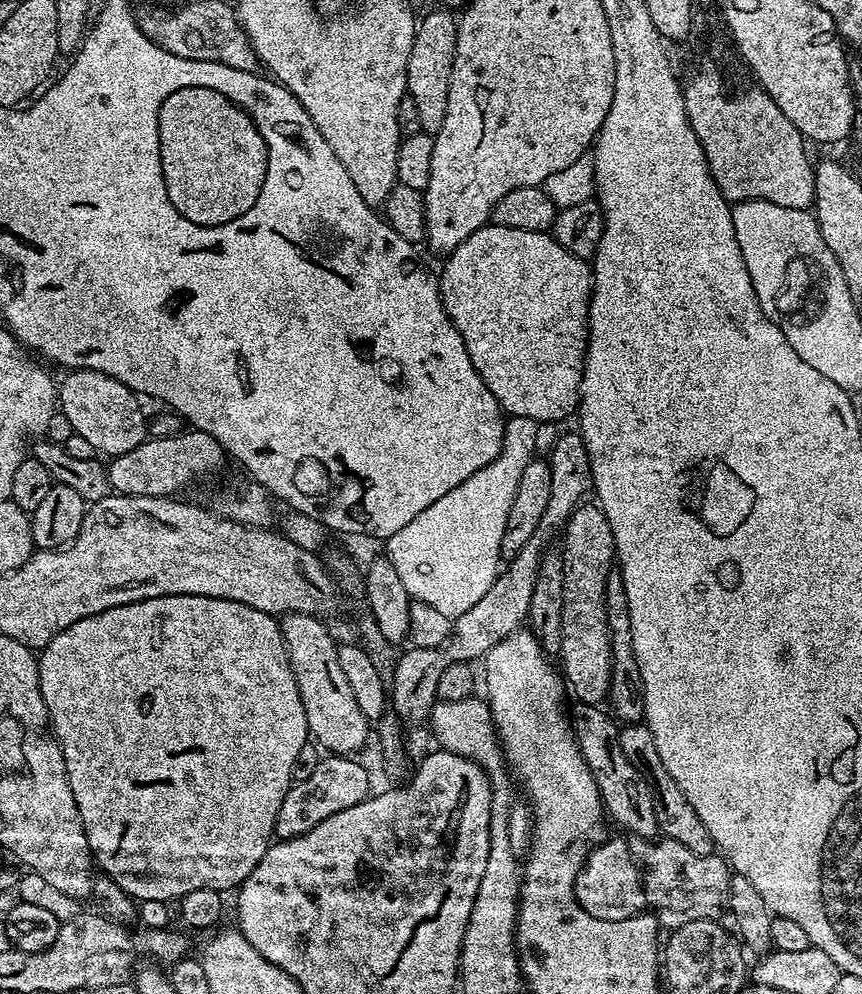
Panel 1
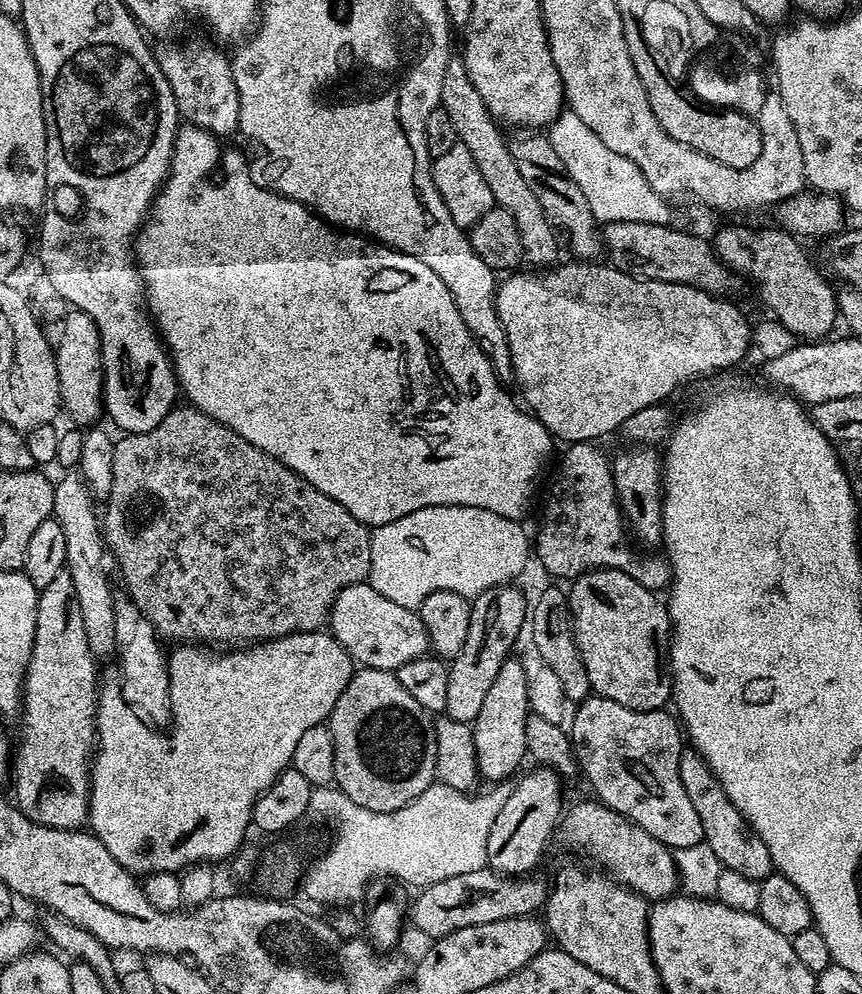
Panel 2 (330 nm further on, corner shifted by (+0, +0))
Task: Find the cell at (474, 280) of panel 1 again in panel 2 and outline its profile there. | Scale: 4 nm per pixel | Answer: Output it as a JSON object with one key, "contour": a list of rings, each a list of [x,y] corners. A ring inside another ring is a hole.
{"contour":[[[580,258],[580,259],[577,259],[577,260],[576,260],[576,261],[575,261],[575,262],[572,262],[572,263],[576,263],[576,264],[563,264],[563,262],[560,262],[560,263],[557,263],[557,264],[556,264],[556,265],[555,265],[555,268],[554,268],[554,270],[532,270],[532,271],[536,271],[536,272],[520,272],[520,271],[521,271],[521,270],[516,270],[516,271],[513,271],[513,272],[512,272],[512,273],[511,273],[511,274],[508,274],[508,275],[505,275],[505,276],[508,276],[508,277],[506,277],[506,278],[505,278],[505,280],[504,280],[504,277],[503,277],[503,279],[501,279],[501,280],[500,280],[500,281],[499,281],[499,284],[498,284],[498,287],[497,287],[497,290],[496,290],[496,309],[497,309],[497,310],[498,310],[498,318],[499,318],[499,319],[500,319],[500,321],[501,321],[501,322],[502,322],[502,330],[504,330],[504,331],[505,331],[505,332],[506,332],[506,342],[508,342],[508,343],[509,343],[509,344],[510,344],[510,358],[511,358],[511,359],[512,359],[512,369],[513,369],[513,370],[514,370],[514,374],[515,374],[515,375],[516,375],[516,378],[515,378],[515,381],[514,381],[514,384],[515,384],[515,387],[516,387],[516,386],[518,386],[518,387],[520,387],[520,392],[521,392],[521,394],[522,394],[522,395],[524,395],[524,400],[525,400],[525,401],[524,401],[524,400],[523,400],[523,403],[524,403],[524,404],[525,404],[525,405],[526,405],[526,408],[527,408],[527,411],[529,411],[529,412],[531,412],[531,413],[532,413],[532,415],[533,415],[533,416],[535,416],[535,417],[536,417],[536,419],[538,419],[538,420],[540,420],[540,421],[541,421],[541,422],[542,422],[542,426],[546,426],[546,430],[547,430],[547,431],[548,431],[548,432],[550,432],[550,433],[552,433],[552,435],[553,435],[553,437],[555,437],[555,439],[556,439],[556,440],[557,440],[557,441],[560,441],[560,440],[564,440],[564,441],[563,441],[563,442],[596,442],[596,441],[599,441],[599,439],[598,439],[598,438],[599,438],[599,436],[604,436],[604,435],[606,435],[606,434],[607,434],[607,432],[613,432],[613,433],[615,433],[615,432],[616,432],[616,431],[617,431],[617,430],[619,430],[619,429],[620,429],[620,427],[621,427],[621,426],[622,426],[622,422],[626,422],[626,418],[630,418],[630,414],[638,414],[638,410],[642,410],[642,409],[643,409],[643,408],[648,408],[648,407],[650,407],[650,406],[651,406],[651,405],[652,405],[652,404],[659,404],[659,403],[661,403],[661,402],[662,402],[662,401],[665,401],[665,400],[666,400],[666,398],[665,398],[665,397],[666,397],[666,396],[668,396],[668,395],[670,395],[670,394],[671,394],[671,392],[672,392],[672,391],[674,391],[674,390],[675,390],[675,388],[676,388],[676,387],[678,387],[678,386],[679,386],[679,384],[680,384],[680,383],[682,383],[682,382],[683,382],[683,381],[684,381],[684,380],[690,380],[690,379],[692,379],[692,378],[693,378],[693,377],[694,377],[694,376],[704,376],[704,375],[706,375],[706,374],[708,374],[708,373],[710,373],[710,372],[720,372],[720,371],[722,371],[722,370],[723,370],[723,368],[728,368],[728,367],[730,367],[730,366],[732,366],[732,365],[734,365],[734,364],[736,364],[736,363],[738,363],[738,362],[739,362],[739,360],[740,360],[740,359],[742,359],[742,358],[743,358],[743,356],[744,356],[744,355],[746,355],[746,354],[747,354],[747,352],[748,352],[748,348],[749,348],[749,352],[750,352],[750,328],[749,328],[749,332],[748,332],[748,320],[747,320],[747,318],[746,318],[746,317],[744,317],[744,316],[743,316],[743,314],[742,314],[742,313],[740,313],[740,308],[739,308],[739,306],[738,306],[738,305],[736,305],[736,304],[731,304],[731,302],[730,302],[730,301],[728,301],[728,300],[724,300],[724,299],[728,299],[728,298],[721,298],[721,297],[720,297],[720,296],[719,296],[719,295],[716,295],[716,294],[713,294],[713,293],[711,293],[711,292],[700,292],[700,291],[698,291],[698,290],[697,290],[697,288],[695,288],[695,287],[694,287],[694,286],[686,286],[686,285],[685,285],[685,284],[675,284],[675,283],[674,283],[674,282],[658,282],[658,281],[657,281],[657,280],[639,280],[639,279],[638,279],[638,277],[637,277],[637,276],[631,276],[631,275],[630,275],[630,274],[629,274],[629,273],[628,273],[628,272],[623,272],[623,270],[622,270],[622,269],[620,269],[620,268],[613,268],[613,267],[612,267],[612,265],[611,265],[611,263],[608,263],[608,262],[603,262],[603,263],[604,263],[604,264],[596,264],[596,263],[600,263],[600,262],[589,262],[589,261],[588,261],[588,260],[587,260],[587,259],[584,259],[584,258]]]}

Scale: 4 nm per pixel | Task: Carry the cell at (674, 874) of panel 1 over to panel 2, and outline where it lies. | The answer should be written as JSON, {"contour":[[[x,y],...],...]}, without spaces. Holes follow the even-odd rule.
{"contour":[[[592,798],[584,800],[581,804],[574,805],[569,812],[567,809],[563,813],[558,830],[563,832],[564,836],[568,836],[568,840],[576,840],[576,844],[588,844],[588,848],[592,848],[591,859],[595,863],[600,863],[601,866],[599,865],[599,867],[611,879],[628,888],[629,891],[643,896],[645,900],[655,902],[657,900],[666,900],[670,896],[677,895],[682,883],[680,872],[676,868],[673,849],[667,848],[662,842],[658,842],[658,838],[646,834],[646,830],[642,830],[642,826],[638,826],[633,820],[628,820],[612,808],[608,808],[606,805]]]}

